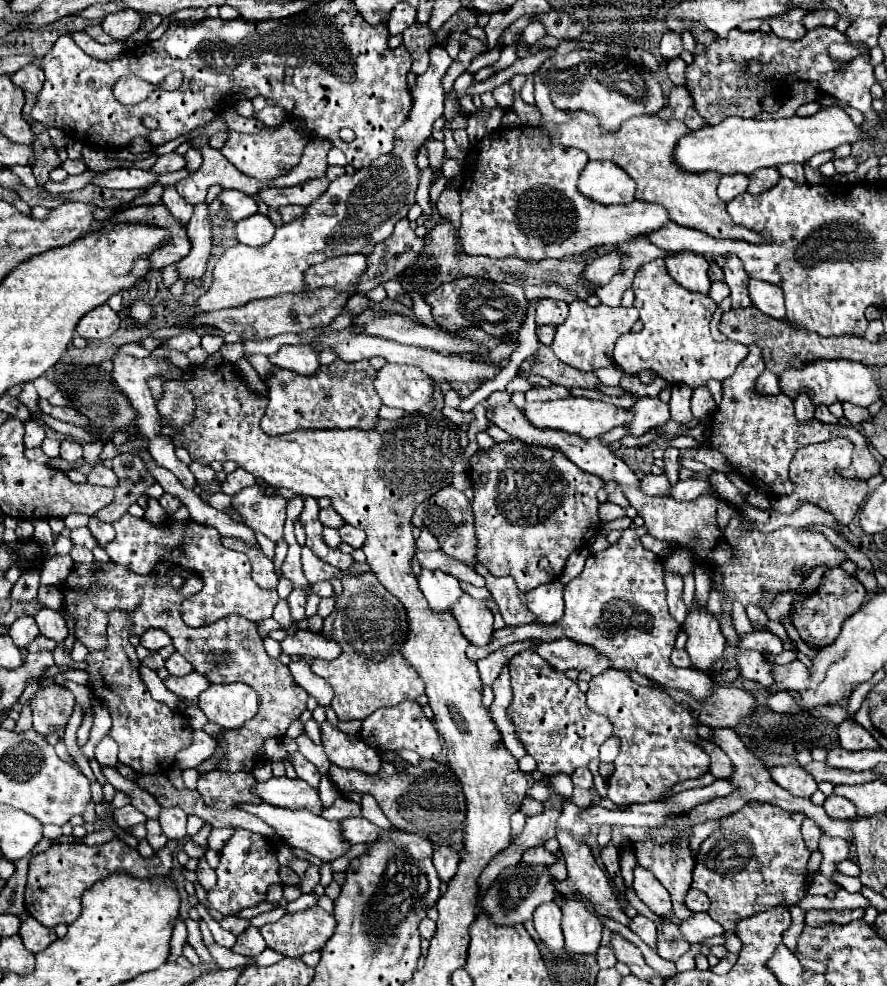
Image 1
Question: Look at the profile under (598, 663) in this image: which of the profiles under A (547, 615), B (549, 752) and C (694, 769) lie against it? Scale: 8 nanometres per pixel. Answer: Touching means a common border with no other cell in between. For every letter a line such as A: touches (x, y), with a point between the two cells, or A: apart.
A: apart
B: touches (546, 661)
C: touches (602, 671)

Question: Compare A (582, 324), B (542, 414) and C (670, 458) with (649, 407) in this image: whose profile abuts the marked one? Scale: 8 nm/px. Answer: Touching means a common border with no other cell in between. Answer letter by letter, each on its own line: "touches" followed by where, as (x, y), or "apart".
A: apart
B: touches (632, 416)
C: apart

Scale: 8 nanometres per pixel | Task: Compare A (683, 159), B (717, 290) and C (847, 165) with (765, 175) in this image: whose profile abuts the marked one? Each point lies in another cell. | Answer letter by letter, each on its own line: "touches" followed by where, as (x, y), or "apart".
A: touches (761, 168)
B: apart
C: apart

